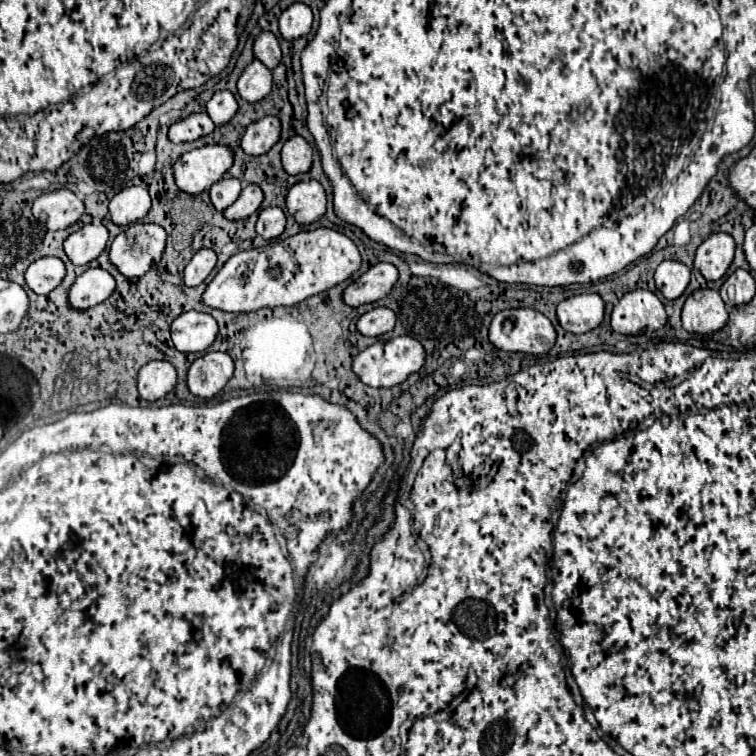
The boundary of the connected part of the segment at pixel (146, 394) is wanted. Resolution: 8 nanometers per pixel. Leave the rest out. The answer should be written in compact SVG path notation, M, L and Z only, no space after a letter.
M151 361L139 369L139 395L145 401L157 401L175 387L175 381L177 373L169 361Z

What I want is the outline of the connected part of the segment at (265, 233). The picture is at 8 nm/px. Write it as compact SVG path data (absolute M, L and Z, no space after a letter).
M267 207L261 209L257 219L257 233L265 239L275 239L285 229L285 213L279 207Z

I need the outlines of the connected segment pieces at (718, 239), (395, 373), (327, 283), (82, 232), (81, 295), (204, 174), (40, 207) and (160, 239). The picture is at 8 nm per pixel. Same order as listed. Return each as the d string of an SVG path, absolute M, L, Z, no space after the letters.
M713 233L697 247L695 267L703 273L705 279L717 281L729 269L733 253L735 253L733 237L727 233Z
M393 337L389 341L377 341L363 349L353 359L353 373L369 387L393 387L403 383L411 373L419 371L425 361L423 345L413 337Z
M319 227L313 231L299 231L287 241L249 251L241 251L227 259L219 273L211 279L203 293L203 303L211 309L251 313L263 307L291 307L307 297L323 293L325 289L349 279L361 265L357 245L343 233Z
M87 223L63 241L63 249L73 265L87 265L105 249L109 231L101 223Z
M103 269L83 271L69 289L69 301L75 309L89 309L113 293L113 277Z
M203 145L189 153L183 153L173 165L175 183L189 195L207 191L223 173L231 167L233 153L225 145Z
M69 189L39 195L33 201L33 215L47 229L67 229L83 213L83 201Z
M133 223L109 247L109 261L127 279L141 277L161 259L167 233L153 223Z

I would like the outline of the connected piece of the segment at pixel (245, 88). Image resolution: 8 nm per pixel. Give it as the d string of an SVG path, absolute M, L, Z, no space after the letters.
M259 59L249 63L249 67L241 73L237 81L237 91L245 101L261 101L269 95L271 87L271 71Z

